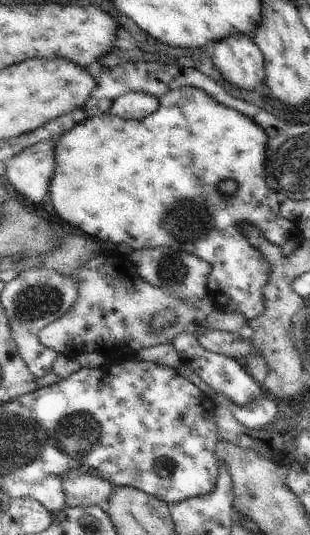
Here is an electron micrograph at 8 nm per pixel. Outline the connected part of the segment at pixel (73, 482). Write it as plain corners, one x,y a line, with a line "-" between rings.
69,471
63,476
65,505
70,508
104,507
115,490
109,480
79,471

